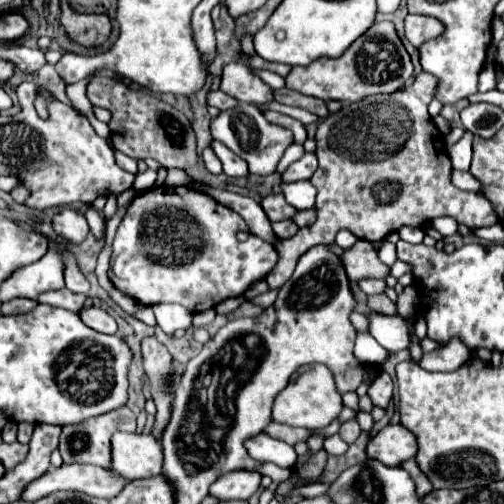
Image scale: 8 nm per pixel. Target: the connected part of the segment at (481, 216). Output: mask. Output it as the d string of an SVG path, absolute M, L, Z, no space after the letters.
M420 73L412 85L402 87L390 95L368 95L358 103L352 103L346 109L340 109L334 115L328 115L320 121L316 131L316 157L318 169L312 175L312 185L318 189L316 195L316 211L318 219L308 229L300 229L294 237L276 239L274 247L280 255L276 267L268 273L266 283L268 289L280 289L288 277L292 277L294 267L304 251L318 243L332 243L340 229L352 231L358 239L364 241L380 241L386 233L396 231L400 225L416 225L420 227L428 219L436 217L454 217L458 223L466 227L488 227L498 221L490 201L486 197L460 191L452 185L452 163L446 155L444 137L428 115L428 103L434 99L436 77L430 73Z

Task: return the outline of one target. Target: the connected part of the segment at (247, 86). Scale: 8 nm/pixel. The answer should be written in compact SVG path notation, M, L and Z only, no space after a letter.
M242 61L224 67L220 89L240 103L250 103L256 107L274 101L274 91L258 75L248 71Z

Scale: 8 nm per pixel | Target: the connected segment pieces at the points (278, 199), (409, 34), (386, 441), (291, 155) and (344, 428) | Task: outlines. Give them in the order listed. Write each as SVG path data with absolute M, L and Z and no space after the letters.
M272 193L272 195L266 195L262 201L260 201L262 209L266 211L268 219L270 221L284 221L284 219L292 219L296 209L284 199L282 193Z
M408 15L406 17L406 39L414 47L420 47L422 43L436 39L438 35L444 33L444 29L446 27L436 17L428 17L428 15Z
M386 425L370 437L366 453L370 459L382 461L386 467L396 467L416 455L416 439L402 425Z
M292 143L292 145L284 151L284 157L280 159L280 163L278 163L278 171L280 171L280 173L286 171L286 167L288 167L290 163L294 163L296 159L300 159L302 155L304 155L304 147L298 145L298 143Z
M353 418L345 423L343 423L340 427L339 434L341 438L347 443L352 444L359 437L361 433L361 428L356 420Z

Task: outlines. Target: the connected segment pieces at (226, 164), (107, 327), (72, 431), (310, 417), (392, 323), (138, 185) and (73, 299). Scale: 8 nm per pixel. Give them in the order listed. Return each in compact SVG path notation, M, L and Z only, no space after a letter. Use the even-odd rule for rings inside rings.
M212 141L212 149L218 155L218 159L222 161L222 171L228 177L246 177L250 173L246 161L240 159L240 157L236 157L236 155L232 155L230 149L226 145L222 145L220 141Z
M90 307L86 311L80 313L82 321L88 323L92 329L100 331L100 333L114 333L114 327L116 327L116 321L110 313L106 313L104 309L98 309L98 307Z
M120 407L110 413L90 417L88 421L62 427L58 451L64 459L64 463L90 463L90 465L100 465L100 467L112 467L110 439L116 431L128 431L128 433L136 431L136 417L128 407Z
M317 364L314 367L305 365L300 367L297 372L292 376L288 384L288 389L280 391L276 401L274 401L274 407L272 407L272 421L276 423L284 423L284 425L292 425L292 427L308 427L308 429L322 429L322 427L328 427L332 419L336 419L342 411L342 399L334 387L334 381L332 381L332 375L330 371L326 369L325 365ZM298 391L302 393L302 397L298 399Z
M382 313L370 315L370 335L388 351L404 351L410 349L412 337L402 317L388 317Z
M146 169L146 171L142 171L142 173L140 173L140 171L136 173L136 179L134 179L132 187L134 187L136 191L144 191L144 189L150 189L154 183L156 183L156 171Z
M60 289L60 291L42 293L38 297L38 303L46 303L52 307L62 307L62 309L70 309L70 311L80 311L84 299L86 299L86 295L78 295L78 293L72 293L68 289Z

